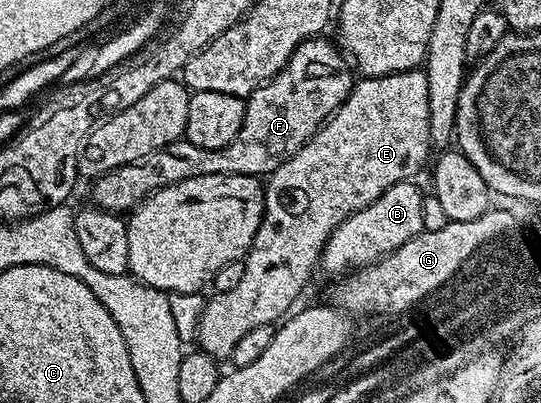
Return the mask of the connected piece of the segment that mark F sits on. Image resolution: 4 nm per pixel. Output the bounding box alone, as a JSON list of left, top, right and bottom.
[91,36,354,215]

